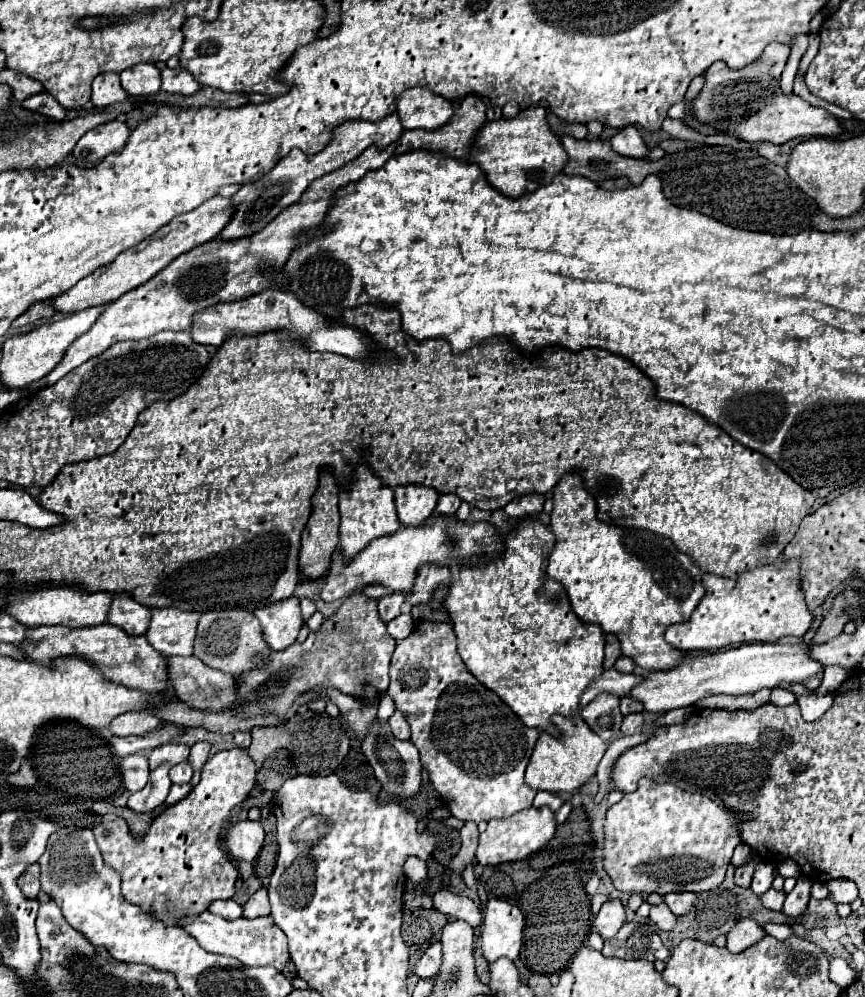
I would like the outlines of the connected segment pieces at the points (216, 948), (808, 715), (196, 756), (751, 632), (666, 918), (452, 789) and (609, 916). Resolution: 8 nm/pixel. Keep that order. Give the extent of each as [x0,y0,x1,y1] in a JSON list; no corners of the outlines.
[[181,911,289,969],[797,693,833,721],[189,743,211,787],[667,559,815,651],[649,903,677,931],[387,621,539,821],[595,899,625,939]]

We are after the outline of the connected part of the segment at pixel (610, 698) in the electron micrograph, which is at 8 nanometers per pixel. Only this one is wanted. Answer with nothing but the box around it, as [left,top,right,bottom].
[581,693,623,743]

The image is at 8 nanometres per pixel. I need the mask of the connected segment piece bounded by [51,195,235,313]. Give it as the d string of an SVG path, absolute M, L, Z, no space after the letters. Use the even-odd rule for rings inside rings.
M215 195L207 203L199 205L195 211L173 217L165 227L161 227L161 231L157 231L157 235L151 235L149 239L141 241L137 247L131 247L129 251L121 253L113 263L97 267L97 271L93 271L93 275L87 275L77 285L73 285L73 289L69 289L65 295L53 299L51 301L53 307L57 309L57 313L75 313L75 311L81 311L87 307L105 305L105 303L119 299L123 293L147 283L153 275L157 275L161 269L165 269L181 253L217 237L225 229L225 225L231 221L233 211L235 211L235 207L233 207L231 197Z

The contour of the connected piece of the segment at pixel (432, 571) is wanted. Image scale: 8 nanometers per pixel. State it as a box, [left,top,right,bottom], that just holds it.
[407,563,451,605]

